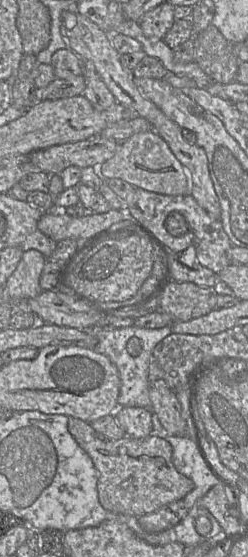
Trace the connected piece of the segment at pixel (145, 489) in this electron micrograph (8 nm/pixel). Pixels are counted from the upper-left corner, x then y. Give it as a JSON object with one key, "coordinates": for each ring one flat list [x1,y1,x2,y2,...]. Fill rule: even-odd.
{"coordinates":[[68,417,68,431,93,461,98,472,98,499,109,512,139,517,182,500,194,488,193,481,174,467,173,448,164,438,149,435,135,439,125,435,117,441,100,439,90,423,75,417]]}

